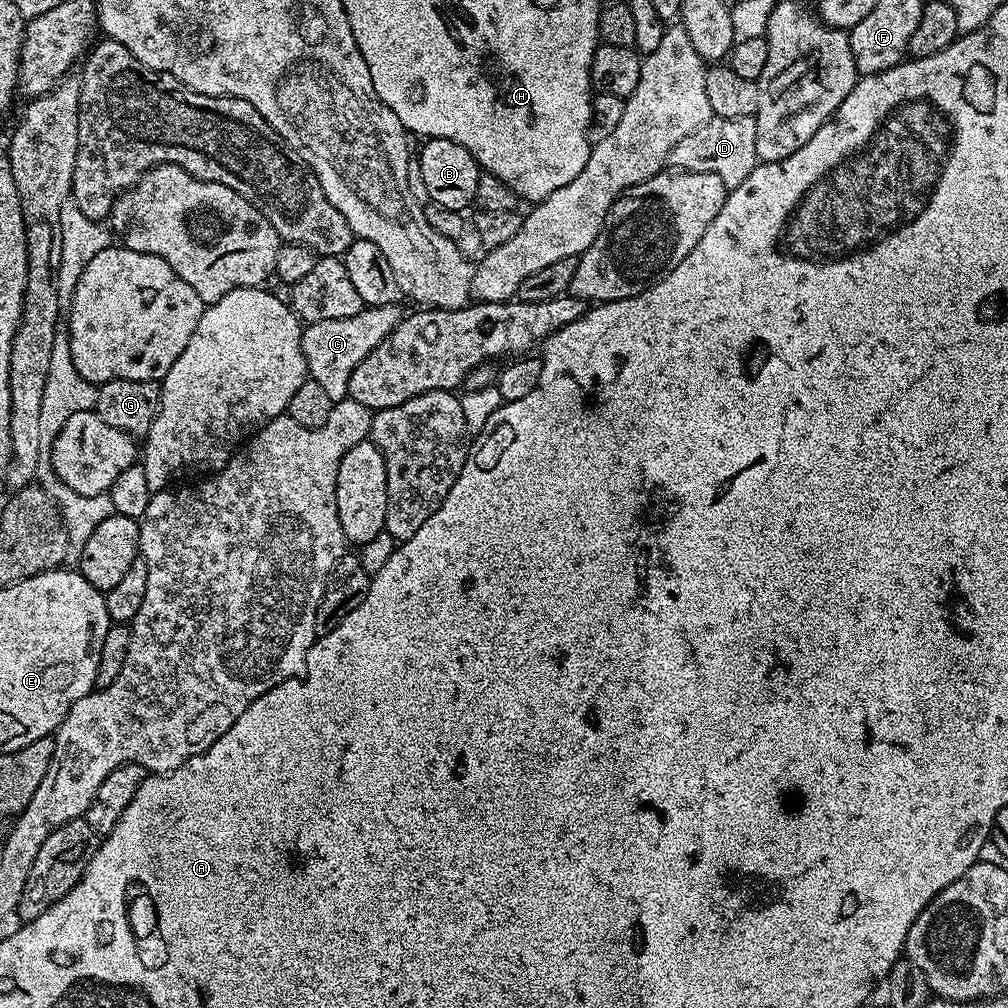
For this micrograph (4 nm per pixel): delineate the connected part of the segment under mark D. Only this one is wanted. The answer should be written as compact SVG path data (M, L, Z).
M755 116L746 118L722 118L707 120L694 134L686 134L678 146L668 155L668 164L681 172L718 174L729 190L738 187L756 169L761 159L758 154L758 126Z

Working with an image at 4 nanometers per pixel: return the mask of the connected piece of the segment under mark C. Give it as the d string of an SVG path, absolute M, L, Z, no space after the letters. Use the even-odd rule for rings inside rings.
M394 304L370 308L365 306L361 312L354 314L354 318L334 318L330 322L314 322L307 325L300 333L302 354L306 358L309 377L322 386L322 390L330 399L349 399L348 387L350 374L374 350L374 346L382 343L386 337L397 328L402 319L401 309Z

